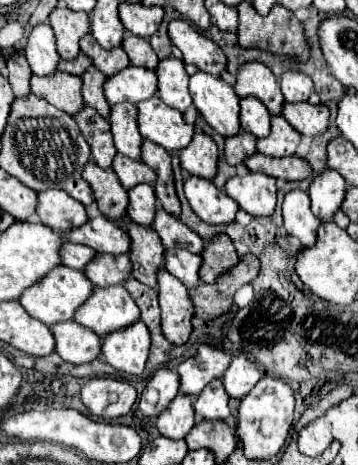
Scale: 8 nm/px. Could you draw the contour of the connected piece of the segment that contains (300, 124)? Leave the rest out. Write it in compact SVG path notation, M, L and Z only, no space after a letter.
M310 102L298 104L284 104L282 116L304 136L320 136L328 130L330 110L324 104L312 106Z

